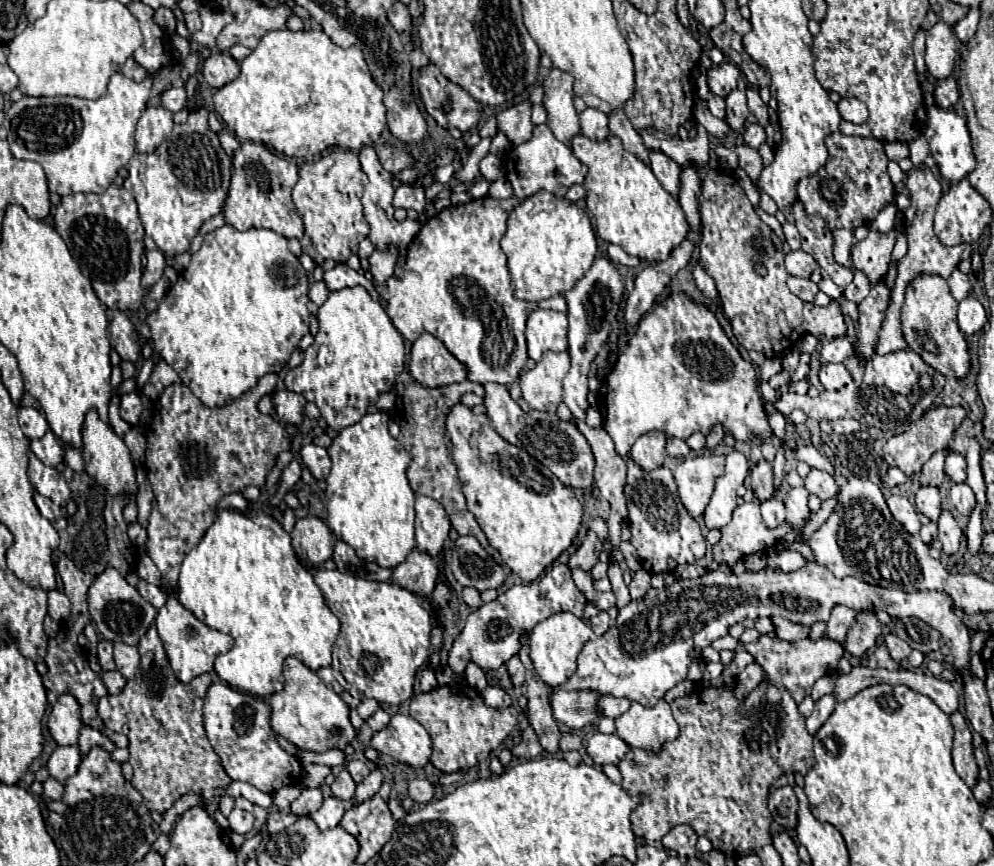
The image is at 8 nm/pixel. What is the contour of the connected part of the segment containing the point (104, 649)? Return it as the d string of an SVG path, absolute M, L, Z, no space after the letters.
M108 640L98 642L98 660L100 660L102 672L116 670L116 666L114 666L114 658L112 658L112 642L108 642Z

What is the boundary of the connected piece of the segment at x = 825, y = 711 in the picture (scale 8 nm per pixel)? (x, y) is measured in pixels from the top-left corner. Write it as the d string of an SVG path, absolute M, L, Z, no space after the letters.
M826 694L826 696L822 696L822 698L816 702L814 712L806 718L806 728L808 728L810 734L814 734L814 732L828 720L828 716L830 716L832 710L836 708L836 704L838 704L838 700L836 700L834 694Z

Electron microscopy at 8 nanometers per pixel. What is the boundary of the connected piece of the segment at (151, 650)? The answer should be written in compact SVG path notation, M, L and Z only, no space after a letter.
M154 626L140 638L138 650L142 660L136 676L126 684L120 696L104 696L98 702L98 714L106 728L122 732L130 740L128 762L134 766L132 786L140 790L146 806L156 812L170 810L174 802L188 792L202 794L208 810L216 810L218 800L224 794L222 788L230 778L212 750L202 722L202 704L206 690L212 684L212 676L202 674L190 684L182 684L170 668Z

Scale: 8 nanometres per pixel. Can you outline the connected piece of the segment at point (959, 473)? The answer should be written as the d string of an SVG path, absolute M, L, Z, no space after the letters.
M950 452L946 456L946 476L954 482L966 482L966 458Z

